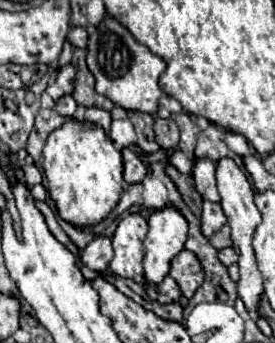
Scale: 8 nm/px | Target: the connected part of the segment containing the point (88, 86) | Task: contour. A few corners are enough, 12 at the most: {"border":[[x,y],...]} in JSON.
{"border":[[85,49],[73,51],[77,71],[73,99],[83,107],[113,109],[97,95],[95,79],[85,65]]}

